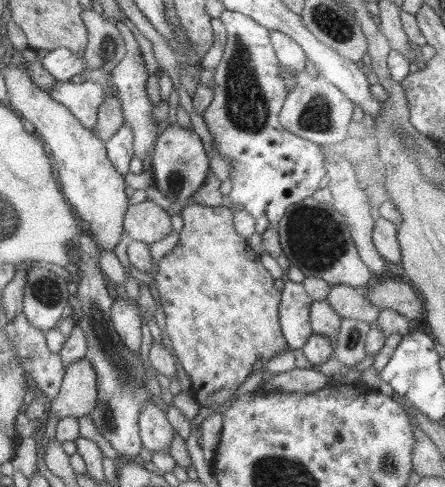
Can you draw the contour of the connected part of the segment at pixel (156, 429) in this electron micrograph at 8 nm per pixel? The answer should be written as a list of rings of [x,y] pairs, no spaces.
[[[154,404],[142,407],[138,425],[143,448],[152,453],[166,452],[176,436],[176,432],[168,423],[165,413]]]

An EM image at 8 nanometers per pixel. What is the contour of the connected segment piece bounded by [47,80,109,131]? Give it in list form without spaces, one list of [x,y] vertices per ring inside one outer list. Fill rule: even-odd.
[[[84,80],[84,83],[72,84],[62,81],[47,90],[56,102],[70,109],[70,112],[82,123],[84,128],[95,130],[99,106],[109,95],[100,83]]]

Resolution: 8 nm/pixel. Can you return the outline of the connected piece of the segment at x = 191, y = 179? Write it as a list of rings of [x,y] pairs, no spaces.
[[[169,125],[153,146],[152,168],[154,186],[170,202],[186,206],[188,199],[203,185],[209,169],[209,160],[200,137],[190,127]]]

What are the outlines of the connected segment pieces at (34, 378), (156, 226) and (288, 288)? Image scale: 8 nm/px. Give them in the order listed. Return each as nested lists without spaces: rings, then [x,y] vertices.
[[[21,312],[10,320],[5,328],[9,339],[14,345],[15,351],[18,353],[21,365],[24,367],[31,385],[36,386],[48,402],[54,401],[58,396],[64,375],[65,364],[62,362],[61,356],[52,352],[47,347],[44,331],[32,326],[28,319]]]
[[[146,199],[139,204],[132,204],[124,215],[125,238],[151,245],[170,234],[170,219],[171,216],[152,200]]]
[[[285,280],[278,314],[281,333],[290,350],[302,348],[313,334],[309,319],[313,301],[302,283]]]

